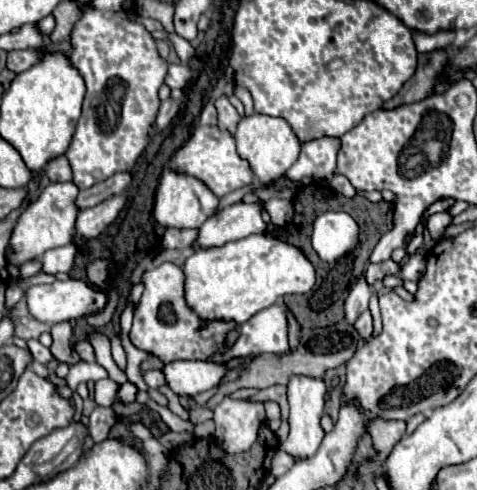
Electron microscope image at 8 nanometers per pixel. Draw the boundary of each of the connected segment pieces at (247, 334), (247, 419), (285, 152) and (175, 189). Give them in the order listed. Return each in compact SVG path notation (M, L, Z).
M283 302L265 308L251 316L251 320L239 326L239 338L223 358L211 358L215 362L227 362L237 356L251 354L283 354L287 352L287 306Z
M229 396L213 410L217 424L215 440L227 454L249 450L257 440L258 430L266 421L264 404L251 404L247 400L231 400Z
M253 112L251 116L241 116L235 138L237 138L237 152L245 160L249 160L253 174L261 182L265 182L265 180L269 182L269 180L285 174L295 164L295 160L299 158L299 152L301 152L299 138L295 136L293 128L283 118L275 118L275 116L267 116L267 114L259 114L259 112Z
M167 166L159 178L155 192L155 220L165 228L199 228L209 216L215 214L219 198L195 176L187 176L177 168Z

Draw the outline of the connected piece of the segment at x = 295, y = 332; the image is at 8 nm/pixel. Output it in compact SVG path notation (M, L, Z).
M289 314L289 344L291 344L291 348L295 348L299 344L299 336L301 336L301 326L293 318L293 314Z

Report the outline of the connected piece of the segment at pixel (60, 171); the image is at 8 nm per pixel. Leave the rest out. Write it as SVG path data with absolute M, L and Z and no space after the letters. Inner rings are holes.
M65 154L49 160L43 170L45 170L45 174L47 174L47 178L51 182L65 182L65 180L71 180L73 178L71 176L71 166L67 164L67 156Z

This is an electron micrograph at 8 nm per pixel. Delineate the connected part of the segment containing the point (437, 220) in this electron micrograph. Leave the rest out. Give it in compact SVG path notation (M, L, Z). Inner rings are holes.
M443 212L443 214L433 214L433 216L429 218L427 228L429 228L429 232L431 232L431 240L433 240L433 242L437 242L437 240L443 238L445 228L451 224L451 220L453 220L453 216L447 214L447 212Z

